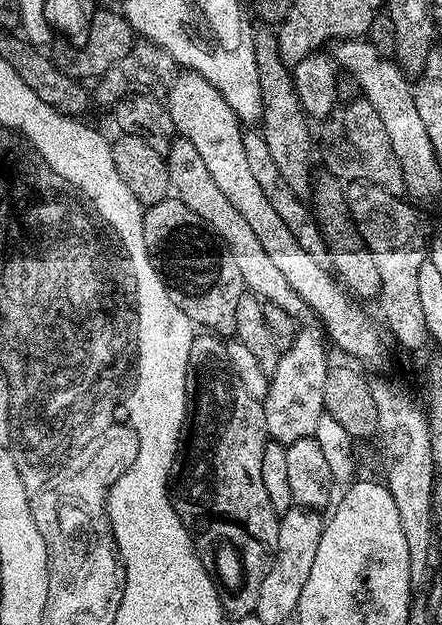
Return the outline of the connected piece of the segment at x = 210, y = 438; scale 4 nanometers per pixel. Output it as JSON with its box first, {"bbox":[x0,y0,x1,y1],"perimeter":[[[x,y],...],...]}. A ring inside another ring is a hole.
{"bbox":[169,331,280,587],"perimeter":[[[209,331],[194,336],[187,367],[185,428],[169,473],[169,499],[194,534],[224,539],[246,557],[249,581],[255,587],[269,570],[279,539],[280,516],[263,488],[263,451],[269,440],[264,404],[247,395],[233,374],[222,338]]]}

